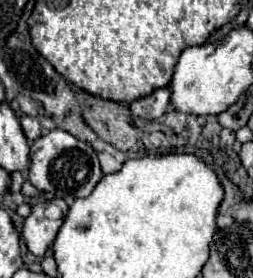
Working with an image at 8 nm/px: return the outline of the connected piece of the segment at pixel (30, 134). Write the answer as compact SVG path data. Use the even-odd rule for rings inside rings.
M22 116L22 118L20 118L20 124L22 124L22 130L24 130L28 142L34 142L36 138L40 138L42 128L40 128L40 122L38 122L36 118L32 118L32 116Z

